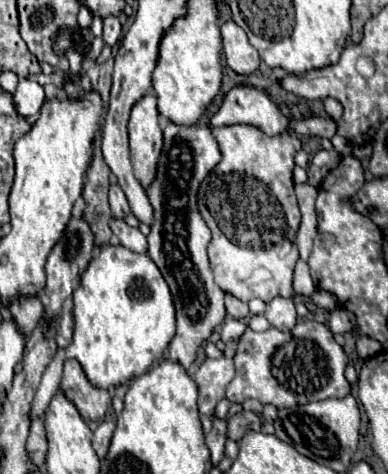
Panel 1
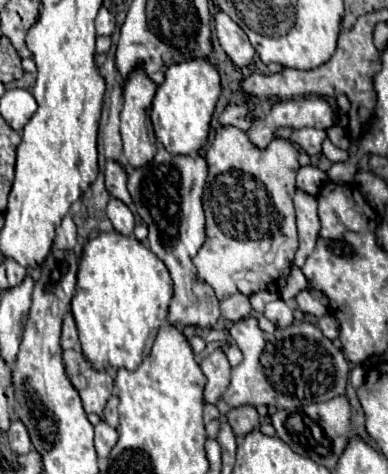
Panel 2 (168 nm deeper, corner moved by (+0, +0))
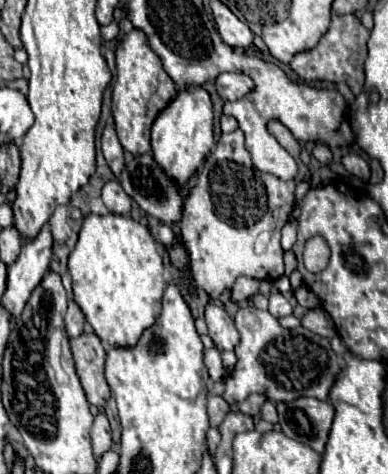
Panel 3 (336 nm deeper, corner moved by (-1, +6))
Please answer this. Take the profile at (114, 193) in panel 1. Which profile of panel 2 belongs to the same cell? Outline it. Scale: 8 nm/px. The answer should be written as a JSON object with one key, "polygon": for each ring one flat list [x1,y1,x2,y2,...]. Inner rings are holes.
{"polygon":[[108,160,104,176,106,176,106,188,108,188,110,196,120,198,124,204,130,206,132,200,130,200,130,194,126,190,126,172,124,172,122,164,116,160]]}

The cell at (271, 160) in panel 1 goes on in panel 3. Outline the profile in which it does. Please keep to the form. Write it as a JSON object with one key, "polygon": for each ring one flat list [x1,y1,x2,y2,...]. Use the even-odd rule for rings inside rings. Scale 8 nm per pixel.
{"polygon":[[269,122,267,128,299,164,297,178,282,181,271,174,257,172,245,148,245,134,235,130,221,134,185,204,181,234,191,258,189,270,195,284,215,302,219,302,219,296,229,290,239,276,267,282,283,276,281,226,293,209,295,184,309,178,309,168,299,160,299,142,281,122]]}

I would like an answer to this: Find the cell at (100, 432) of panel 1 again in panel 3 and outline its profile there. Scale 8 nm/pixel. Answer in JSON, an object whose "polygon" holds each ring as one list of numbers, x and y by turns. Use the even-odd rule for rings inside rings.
{"polygon":[[103,412,95,416,93,428,91,428,91,440,93,440,93,452,95,456,101,456,103,452,113,448,113,438,111,438,111,426,109,420]]}

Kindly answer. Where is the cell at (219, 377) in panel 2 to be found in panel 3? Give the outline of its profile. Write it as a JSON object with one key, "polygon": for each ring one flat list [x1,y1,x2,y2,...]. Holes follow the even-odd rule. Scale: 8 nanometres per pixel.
{"polygon":[[209,304,205,308,205,322,209,328,209,336,219,352,235,350,235,346,239,344,239,332,235,328,233,318,221,306]]}

